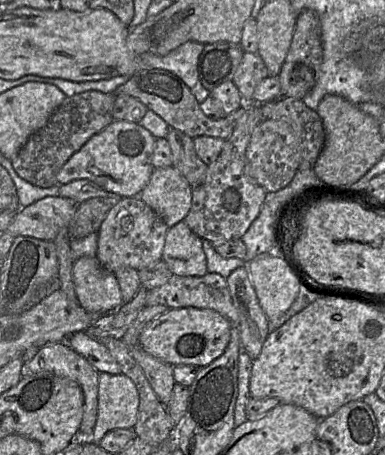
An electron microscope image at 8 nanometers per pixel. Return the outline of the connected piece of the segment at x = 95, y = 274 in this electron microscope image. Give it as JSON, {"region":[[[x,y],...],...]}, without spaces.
{"region":[[[96,257],[76,259],[72,279],[79,304],[87,312],[111,313],[123,303],[115,274],[103,268]]]}

